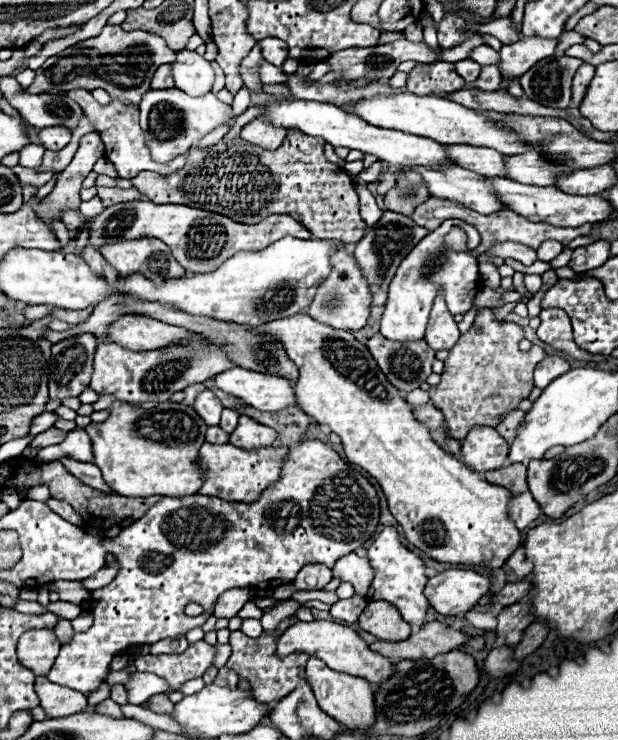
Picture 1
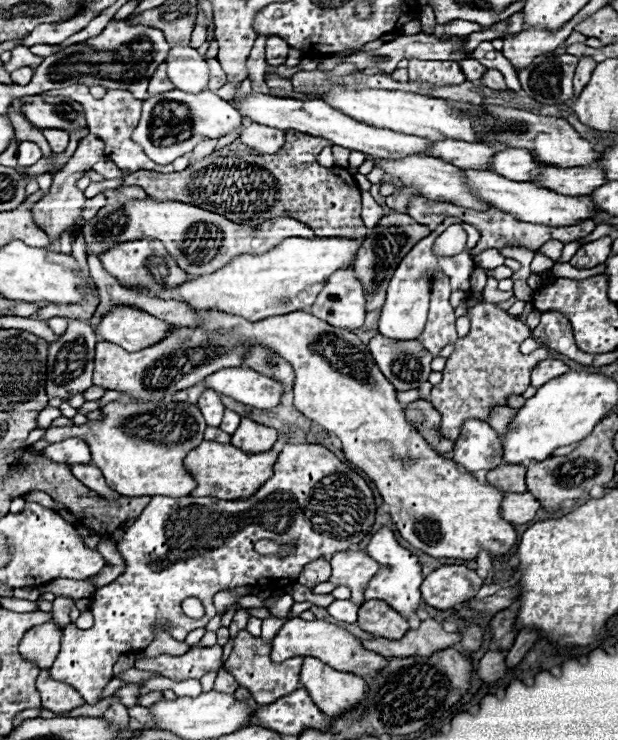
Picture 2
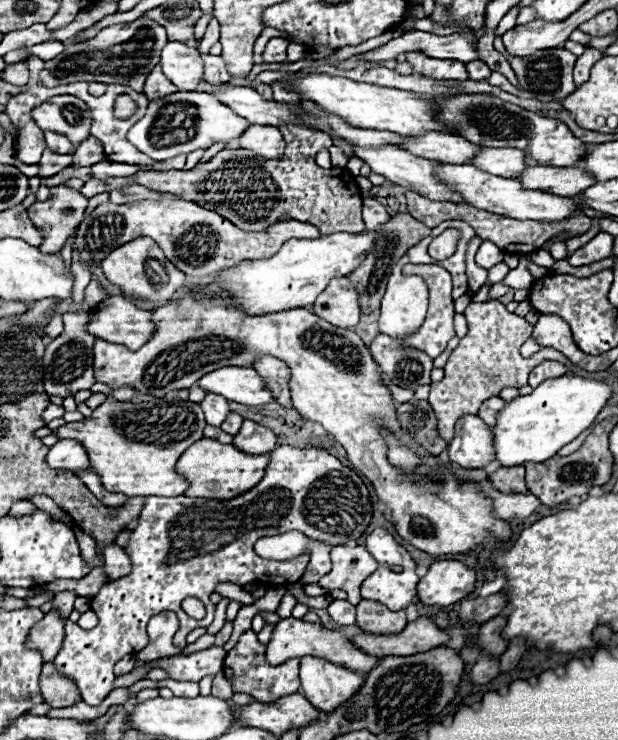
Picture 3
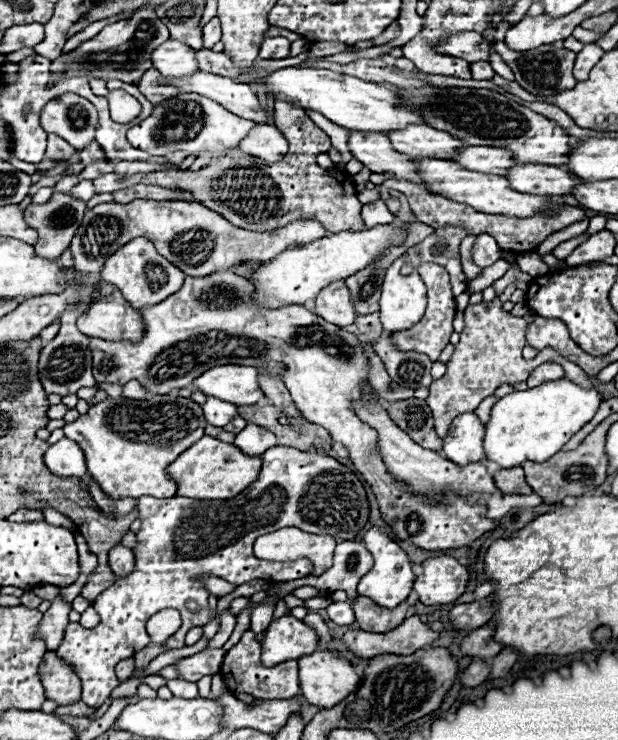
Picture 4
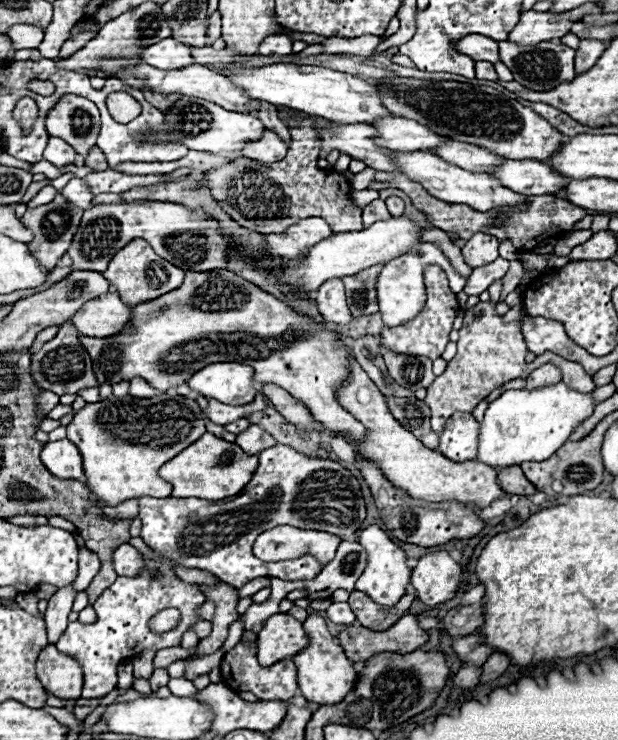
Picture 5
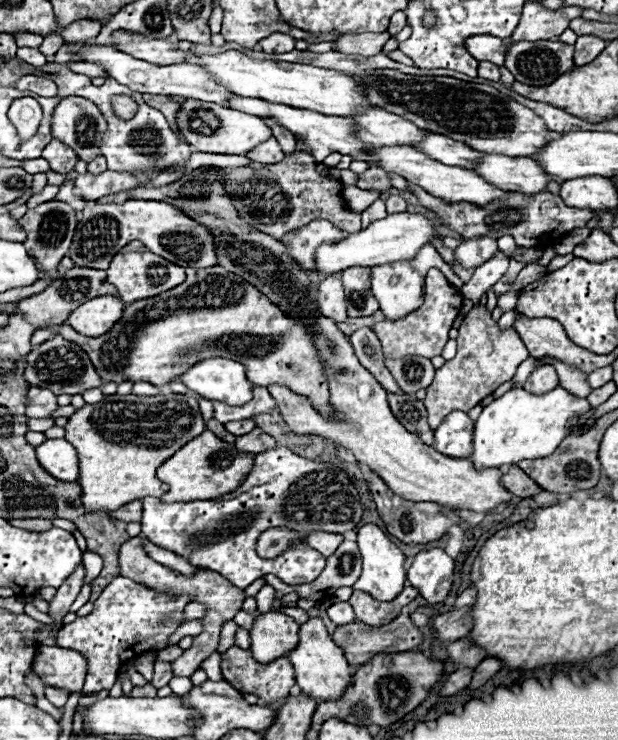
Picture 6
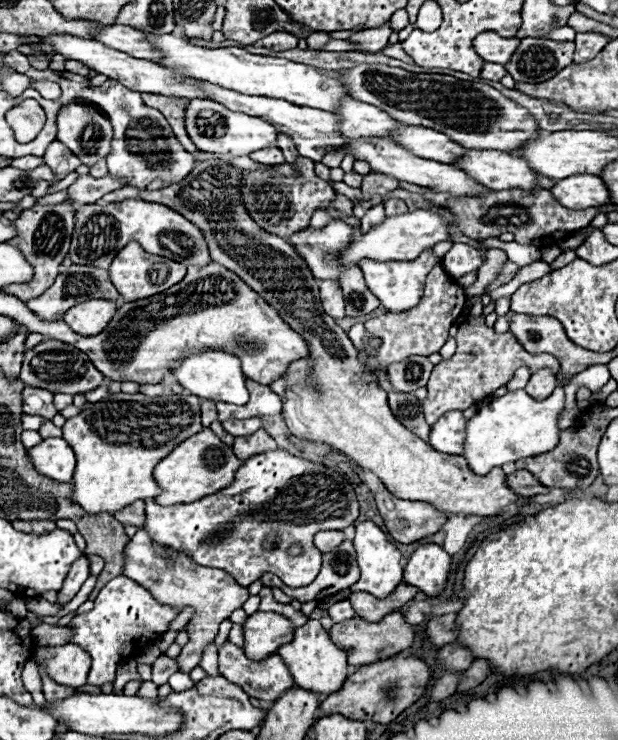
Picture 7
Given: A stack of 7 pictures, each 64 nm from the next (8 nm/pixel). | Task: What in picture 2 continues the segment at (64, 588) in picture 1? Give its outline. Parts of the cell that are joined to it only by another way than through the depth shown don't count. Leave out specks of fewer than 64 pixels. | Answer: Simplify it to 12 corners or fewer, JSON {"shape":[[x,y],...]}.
{"shape":[[92,576],[86,580],[58,578],[39,586],[72,600],[96,592]]}

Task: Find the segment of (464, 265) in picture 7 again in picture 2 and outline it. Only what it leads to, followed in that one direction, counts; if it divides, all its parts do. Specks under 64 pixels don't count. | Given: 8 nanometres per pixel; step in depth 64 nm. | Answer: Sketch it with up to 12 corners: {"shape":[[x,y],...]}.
{"shape":[[486,249],[474,256],[474,264],[494,269],[504,264],[498,249]]}

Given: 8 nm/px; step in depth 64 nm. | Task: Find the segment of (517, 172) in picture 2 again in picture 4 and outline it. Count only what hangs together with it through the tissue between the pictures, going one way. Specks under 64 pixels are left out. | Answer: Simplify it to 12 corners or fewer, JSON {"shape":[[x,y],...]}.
{"shape":[[462,146],[452,160],[484,174],[516,164],[508,150]]}

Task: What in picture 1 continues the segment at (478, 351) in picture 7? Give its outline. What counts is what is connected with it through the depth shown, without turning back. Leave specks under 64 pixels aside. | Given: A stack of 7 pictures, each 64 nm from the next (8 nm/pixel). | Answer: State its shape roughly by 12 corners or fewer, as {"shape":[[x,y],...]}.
{"shape":[[480,308],[430,400],[448,434],[496,426],[546,352]]}

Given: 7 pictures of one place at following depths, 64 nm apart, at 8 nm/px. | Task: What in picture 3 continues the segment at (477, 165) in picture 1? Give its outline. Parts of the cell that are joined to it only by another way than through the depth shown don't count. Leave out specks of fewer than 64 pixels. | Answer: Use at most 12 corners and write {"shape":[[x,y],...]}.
{"shape":[[434,130],[408,136],[400,148],[420,158],[468,164],[480,146]]}

